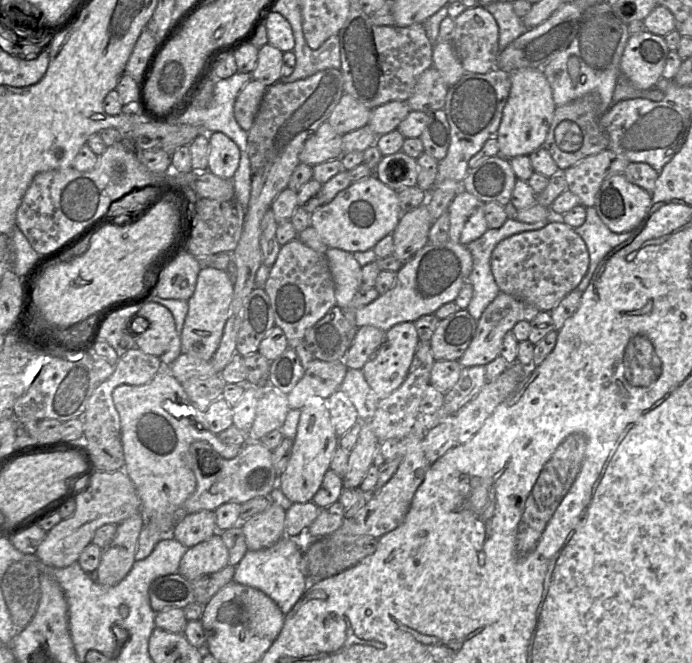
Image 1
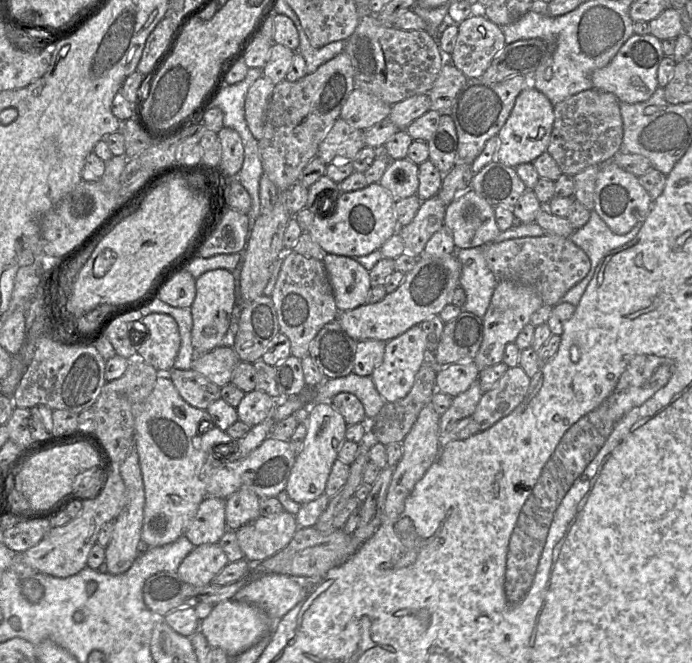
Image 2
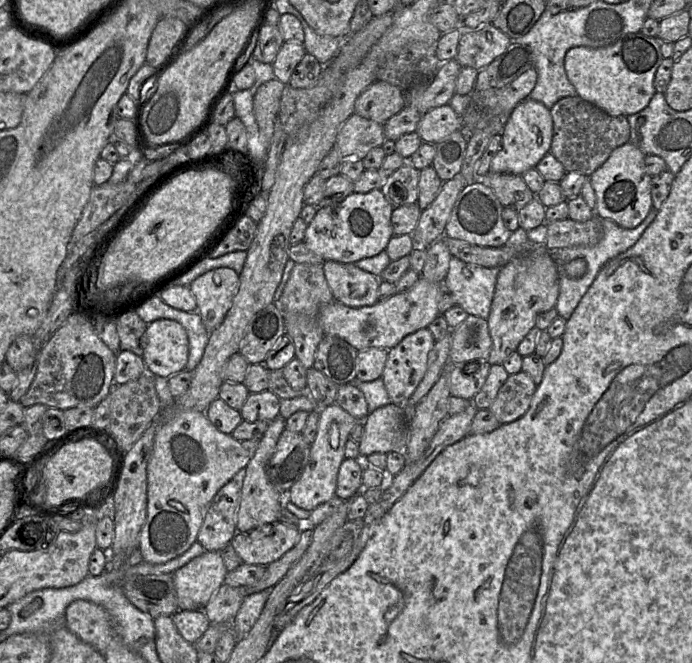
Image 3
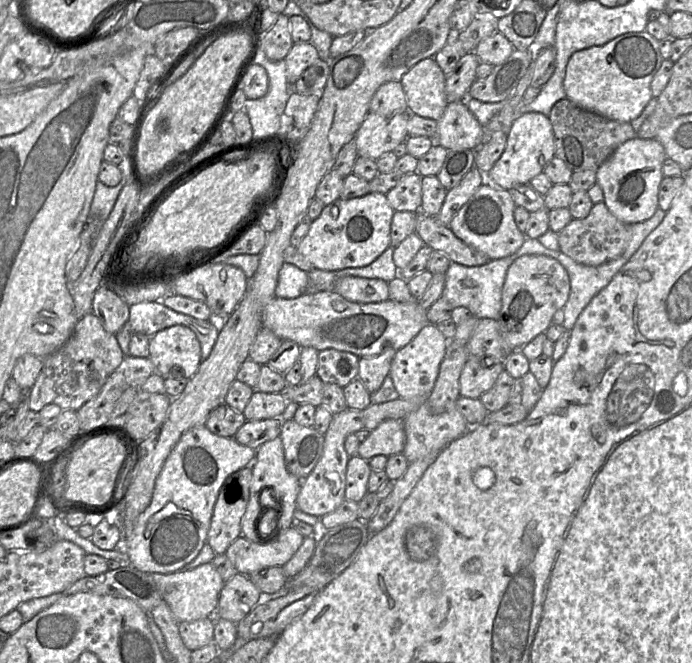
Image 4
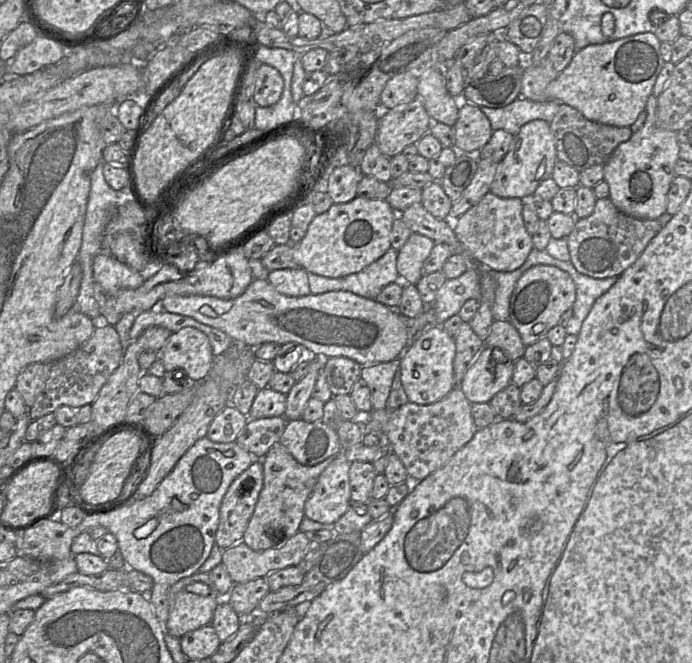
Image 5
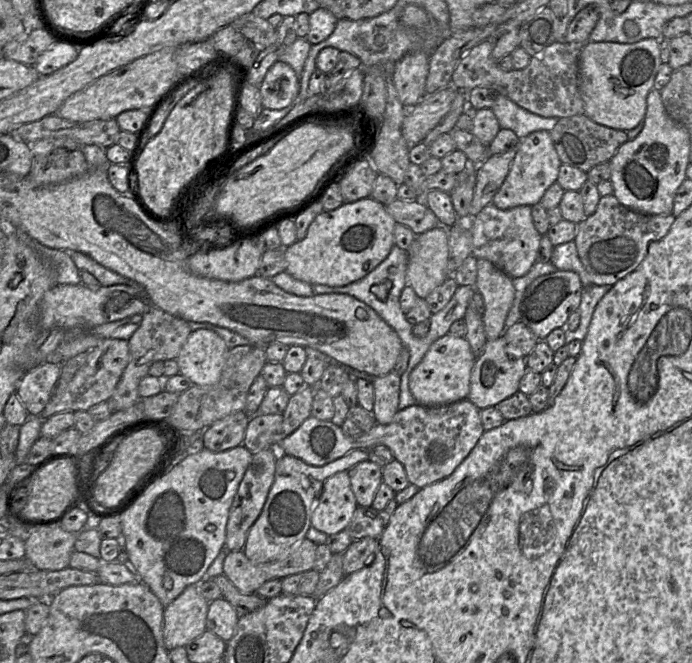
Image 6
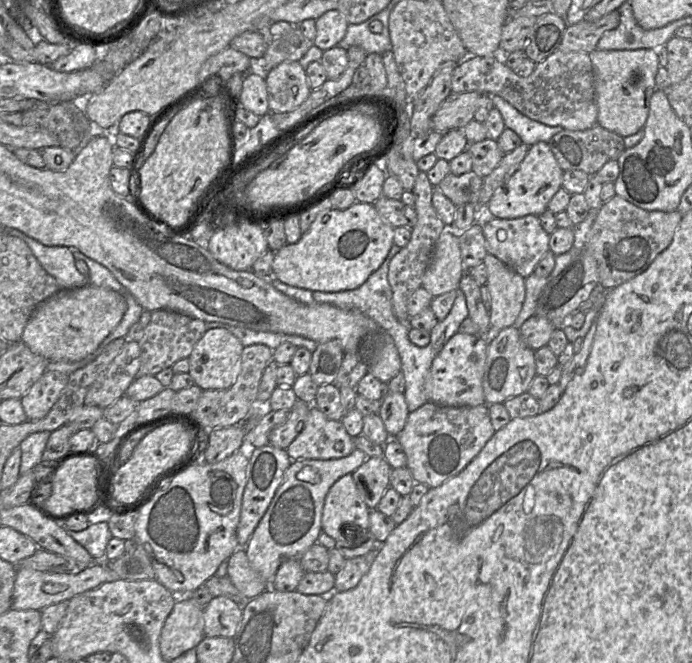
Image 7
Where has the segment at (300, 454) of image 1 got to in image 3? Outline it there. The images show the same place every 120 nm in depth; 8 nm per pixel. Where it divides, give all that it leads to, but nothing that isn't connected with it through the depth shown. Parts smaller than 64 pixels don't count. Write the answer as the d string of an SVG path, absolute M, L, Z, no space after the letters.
M336 404L319 410L319 422L315 440L311 444L310 456L300 479L289 489L285 498L295 506L312 511L320 504L335 496L337 476L341 463L345 459L345 443L350 431L360 422Z

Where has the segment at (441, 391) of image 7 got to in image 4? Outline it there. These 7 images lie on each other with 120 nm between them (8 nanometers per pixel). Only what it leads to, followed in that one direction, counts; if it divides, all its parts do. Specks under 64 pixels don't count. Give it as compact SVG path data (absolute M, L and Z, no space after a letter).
M428 324L407 345L395 352L389 376L401 399L411 399L417 396L428 397L430 395L447 347L448 339L443 336L436 325Z

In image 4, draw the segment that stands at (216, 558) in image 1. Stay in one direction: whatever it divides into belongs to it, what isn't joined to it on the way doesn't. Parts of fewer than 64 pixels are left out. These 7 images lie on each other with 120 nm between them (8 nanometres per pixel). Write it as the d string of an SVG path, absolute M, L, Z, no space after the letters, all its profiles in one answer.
M212 562L199 565L189 571L150 574L161 593L162 599L170 607L172 614L179 623L214 617L218 607L219 595L225 582Z

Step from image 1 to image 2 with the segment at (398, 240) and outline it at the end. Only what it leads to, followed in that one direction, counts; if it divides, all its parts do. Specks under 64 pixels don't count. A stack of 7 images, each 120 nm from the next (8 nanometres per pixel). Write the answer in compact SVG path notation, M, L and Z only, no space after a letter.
M437 196L422 201L421 206L413 220L402 227L398 227L405 252L414 256L422 256L426 243L444 226L446 205Z

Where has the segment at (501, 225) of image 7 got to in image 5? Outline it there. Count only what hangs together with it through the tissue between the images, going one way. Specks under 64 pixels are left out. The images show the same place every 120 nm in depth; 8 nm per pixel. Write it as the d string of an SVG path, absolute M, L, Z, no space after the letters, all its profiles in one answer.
M488 192L475 206L453 220L452 229L457 239L483 268L493 271L511 272L518 269L533 249L532 235L528 233L522 218L524 203L520 198L502 198Z

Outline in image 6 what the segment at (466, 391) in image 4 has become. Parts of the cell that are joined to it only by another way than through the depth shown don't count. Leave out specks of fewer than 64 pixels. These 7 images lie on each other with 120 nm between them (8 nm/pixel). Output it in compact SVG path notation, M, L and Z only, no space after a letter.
M503 336L487 340L481 354L477 357L470 376L470 390L467 399L480 410L496 406L519 391L519 383L527 365L526 357L512 359L506 353L506 341Z

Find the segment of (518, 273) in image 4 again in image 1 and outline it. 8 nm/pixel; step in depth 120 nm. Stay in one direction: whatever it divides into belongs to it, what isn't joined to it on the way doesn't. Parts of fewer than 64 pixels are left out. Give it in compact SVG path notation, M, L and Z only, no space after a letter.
M500 292L495 299L485 308L477 321L475 336L462 357L458 360L463 368L472 366L486 366L496 359L502 349L504 336L512 331L514 325L523 320L524 302L515 297Z

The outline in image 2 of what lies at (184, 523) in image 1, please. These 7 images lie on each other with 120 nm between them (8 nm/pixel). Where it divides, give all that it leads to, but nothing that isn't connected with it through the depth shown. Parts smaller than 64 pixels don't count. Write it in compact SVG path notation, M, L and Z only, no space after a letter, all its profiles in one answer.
M206 497L194 518L187 525L184 536L194 545L219 543L226 532L226 499Z

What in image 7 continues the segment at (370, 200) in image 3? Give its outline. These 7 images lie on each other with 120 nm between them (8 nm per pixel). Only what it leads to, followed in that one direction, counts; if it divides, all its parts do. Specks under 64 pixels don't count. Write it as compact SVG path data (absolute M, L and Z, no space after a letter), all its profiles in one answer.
M355 202L345 210L330 209L319 213L296 243L287 243L275 252L272 270L279 281L293 287L322 292L353 290L380 267L394 244L393 237L394 228L381 217L373 204Z

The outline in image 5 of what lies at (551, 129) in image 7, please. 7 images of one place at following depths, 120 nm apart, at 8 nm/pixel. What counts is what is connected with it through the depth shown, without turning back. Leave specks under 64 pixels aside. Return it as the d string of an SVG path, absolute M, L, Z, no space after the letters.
M519 96L504 107L480 108L489 119L493 131L502 129L515 136L524 124L532 120L542 119L550 123L559 105L560 102L553 99L537 102Z

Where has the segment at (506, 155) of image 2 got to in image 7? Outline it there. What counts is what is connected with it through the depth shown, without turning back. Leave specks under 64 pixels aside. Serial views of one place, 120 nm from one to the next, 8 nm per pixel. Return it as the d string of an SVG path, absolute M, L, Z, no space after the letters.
M540 141L529 146L517 171L489 200L488 208L491 215L502 219L514 219L529 214L539 216L548 209L549 201L562 187L563 172L548 142Z

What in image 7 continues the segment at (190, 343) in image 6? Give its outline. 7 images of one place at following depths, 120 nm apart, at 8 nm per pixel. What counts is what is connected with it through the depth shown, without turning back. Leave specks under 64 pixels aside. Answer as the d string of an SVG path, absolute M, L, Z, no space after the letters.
M213 328L205 332L194 346L189 360L189 374L195 385L205 390L224 390L233 386L241 370L243 345L224 328Z

